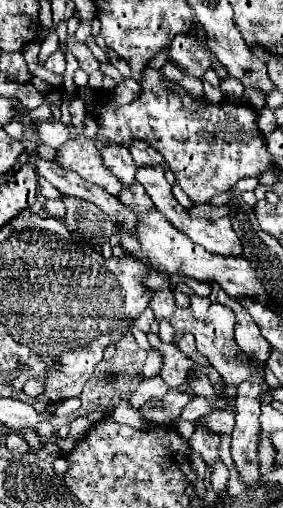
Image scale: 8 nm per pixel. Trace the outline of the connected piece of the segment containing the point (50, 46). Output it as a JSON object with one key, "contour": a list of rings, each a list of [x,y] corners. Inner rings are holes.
{"contour":[[[52,26],[49,29],[49,35],[42,42],[41,49],[38,55],[38,63],[39,65],[44,65],[46,60],[58,50],[59,38],[56,33],[56,29]]]}

